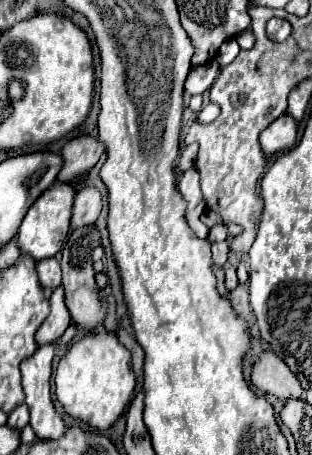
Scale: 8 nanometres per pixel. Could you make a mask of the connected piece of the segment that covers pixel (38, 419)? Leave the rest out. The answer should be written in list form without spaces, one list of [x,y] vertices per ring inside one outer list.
[[[44,344],[22,360],[22,388],[26,394],[26,406],[30,410],[30,426],[38,438],[60,438],[64,434],[64,420],[56,412],[50,396],[50,374],[52,374],[54,346]]]

